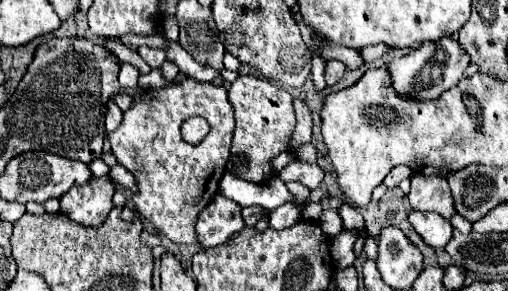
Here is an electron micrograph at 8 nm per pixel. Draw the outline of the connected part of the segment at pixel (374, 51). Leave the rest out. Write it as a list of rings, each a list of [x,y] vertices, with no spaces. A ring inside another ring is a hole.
[[[368,46],[368,48],[360,48],[358,52],[362,54],[364,62],[368,64],[368,62],[372,62],[372,60],[376,60],[376,58],[380,58],[380,56],[384,56],[388,50],[390,50],[390,48],[386,48],[386,46]]]

